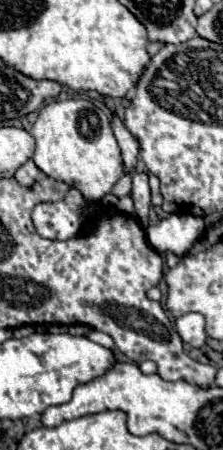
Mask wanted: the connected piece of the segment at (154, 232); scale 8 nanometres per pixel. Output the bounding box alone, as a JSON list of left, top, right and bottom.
[146,215,204,257]

